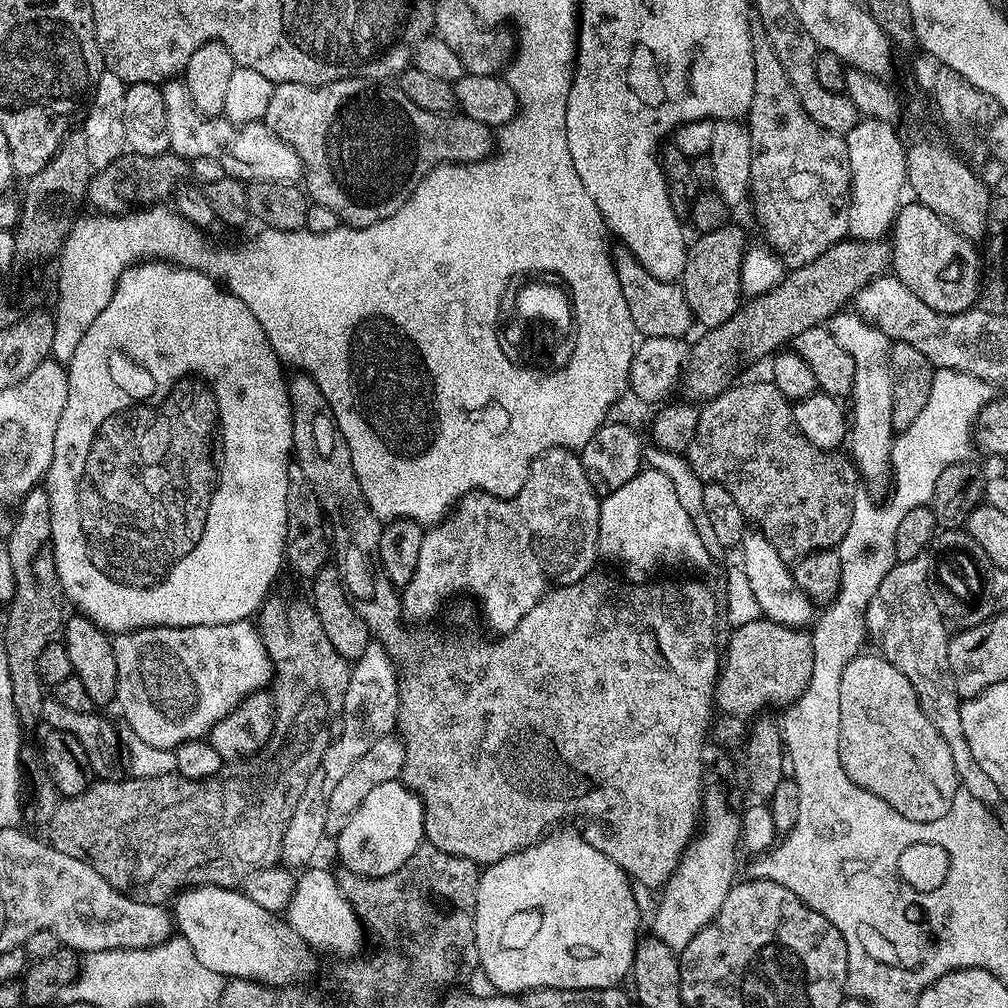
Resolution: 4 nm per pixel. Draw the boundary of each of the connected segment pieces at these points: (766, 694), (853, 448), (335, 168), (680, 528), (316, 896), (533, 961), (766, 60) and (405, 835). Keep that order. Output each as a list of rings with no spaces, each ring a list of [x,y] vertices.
[[[765,618],[733,627],[731,632],[732,637],[728,640],[728,649],[723,649],[722,652],[720,674],[716,678],[715,707],[721,713],[752,718],[765,710],[776,710],[772,708],[779,709],[781,706],[793,704],[806,690],[810,682],[810,670],[814,670],[811,635],[799,628],[780,625],[778,622]]]
[[[841,310],[826,322],[829,334],[850,354],[854,360],[854,386],[850,397],[850,427],[846,437],[846,448],[850,453],[857,473],[872,484],[889,479],[892,462],[894,431],[891,426],[894,386],[890,374],[888,349],[890,341],[882,330],[868,320],[863,320],[854,310]]]
[[[351,76],[329,84],[286,82],[273,87],[263,122],[297,152],[303,168],[302,184],[314,204],[334,210],[345,225],[365,228],[390,218],[414,194],[418,182],[440,164],[475,164],[494,152],[494,132],[487,124],[463,114],[445,114],[414,106],[398,86]]]
[[[645,467],[626,486],[618,486],[609,496],[600,501],[600,517],[598,518],[598,556],[601,561],[609,560],[612,564],[620,564],[620,568],[632,582],[644,582],[655,570],[656,564],[664,568],[704,568],[710,563],[710,557],[694,522],[678,503],[674,494],[674,485],[666,479],[666,474],[658,474],[658,470]]]
[[[312,868],[299,873],[292,900],[286,907],[286,923],[303,938],[309,948],[337,952],[340,958],[352,958],[366,940],[366,929],[351,899],[344,897],[340,884],[324,868]]]
[[[556,830],[537,840],[528,848],[523,848],[512,856],[502,858],[496,864],[487,865],[481,871],[476,895],[476,945],[480,955],[480,968],[489,976],[500,994],[520,996],[539,988],[557,988],[558,990],[586,990],[587,988],[614,988],[632,971],[636,941],[640,928],[640,904],[632,893],[633,881],[619,868],[595,843],[587,844],[576,832]]]
[[[753,19],[750,31],[754,58],[754,98],[746,117],[746,127],[752,143],[750,200],[751,203],[756,203],[756,216],[760,219],[767,247],[785,265],[800,268],[814,262],[814,258],[848,236],[848,201],[852,187],[848,142],[841,133],[818,126],[818,122],[814,122],[814,118],[806,114],[802,102],[798,102],[798,94],[794,94],[794,86],[790,86],[790,78],[786,78],[786,70],[782,70],[782,62],[778,62],[778,54],[774,54],[774,46],[770,46],[770,38],[766,38],[762,22]]]
[[[400,780],[382,782],[382,786],[376,787],[362,802],[362,806],[358,806],[358,814],[350,818],[346,830],[342,830],[334,840],[341,862],[350,871],[357,872],[360,878],[385,876],[398,870],[410,858],[410,854],[414,854],[414,850],[418,850],[423,843],[425,843],[424,807],[412,789],[407,788]]]

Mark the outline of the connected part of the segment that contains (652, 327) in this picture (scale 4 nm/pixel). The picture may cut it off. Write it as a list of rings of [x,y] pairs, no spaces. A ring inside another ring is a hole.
[[[613,247],[610,255],[618,276],[618,286],[622,286],[622,298],[626,298],[626,306],[630,310],[630,318],[634,322],[637,333],[644,338],[687,337],[687,332],[694,328],[694,321],[683,287],[670,280],[654,278],[654,274],[650,274],[650,270],[643,268],[634,258],[629,248]]]

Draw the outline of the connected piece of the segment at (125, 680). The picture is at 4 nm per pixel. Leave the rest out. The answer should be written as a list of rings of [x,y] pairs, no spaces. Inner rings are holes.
[[[239,620],[229,624],[219,624],[218,626],[190,626],[189,628],[139,628],[133,632],[119,633],[113,639],[114,663],[118,666],[118,682],[116,683],[115,703],[120,704],[120,712],[124,715],[127,731],[132,732],[150,746],[175,749],[179,744],[185,744],[191,740],[203,740],[211,733],[219,720],[226,718],[226,714],[237,711],[245,703],[244,700],[251,692],[256,692],[259,688],[264,688],[274,676],[274,665],[272,659],[268,657],[266,646],[260,637],[259,627],[248,620]]]

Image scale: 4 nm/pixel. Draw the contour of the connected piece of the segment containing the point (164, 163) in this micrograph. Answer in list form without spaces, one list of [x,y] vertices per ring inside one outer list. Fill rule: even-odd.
[[[129,151],[119,156],[110,166],[99,169],[93,175],[86,195],[87,203],[93,204],[95,211],[100,214],[119,214],[135,210],[141,206],[156,206],[173,195],[181,187],[185,172],[186,160],[173,155],[171,151],[163,152],[157,156],[143,156]]]

